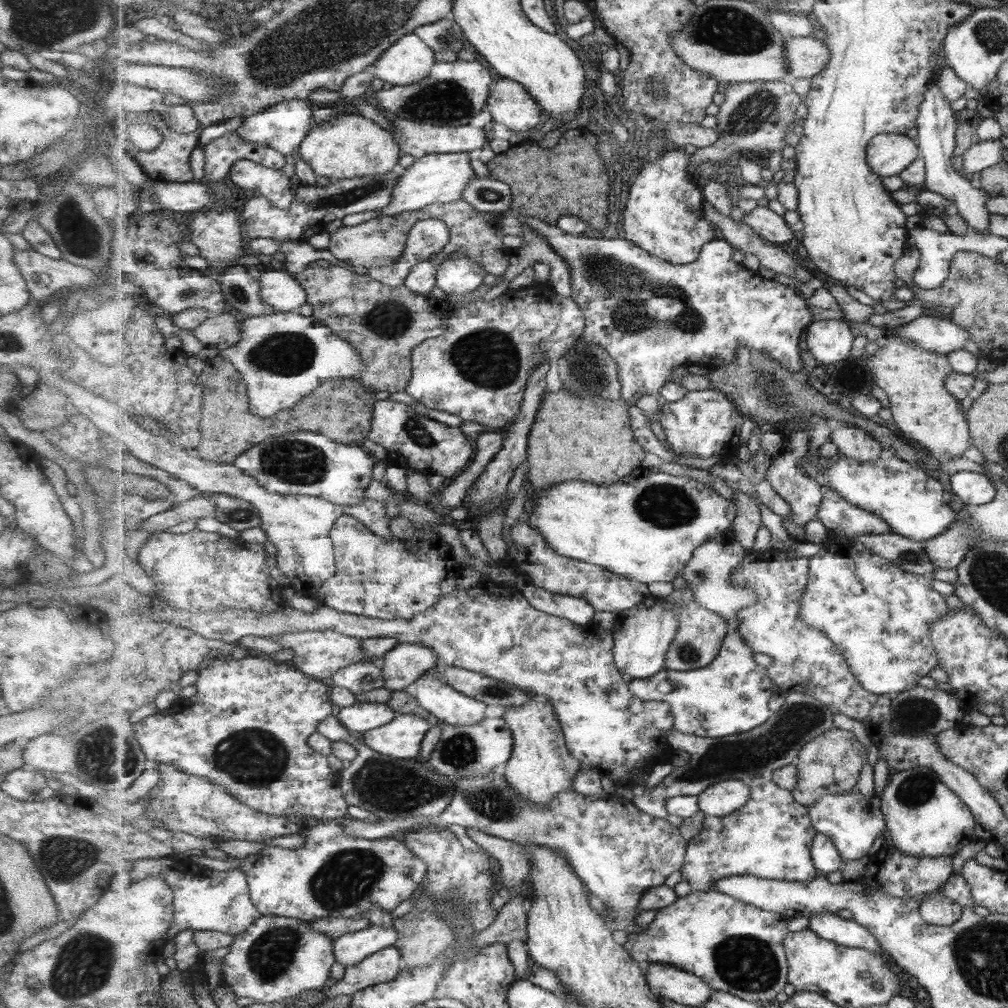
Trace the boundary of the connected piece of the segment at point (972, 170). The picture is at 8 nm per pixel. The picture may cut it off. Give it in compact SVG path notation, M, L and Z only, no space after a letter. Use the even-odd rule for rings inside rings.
M983 140L974 144L965 156L966 177L971 179L972 174L983 172L985 169L995 166L1003 161L1003 147L1001 140Z

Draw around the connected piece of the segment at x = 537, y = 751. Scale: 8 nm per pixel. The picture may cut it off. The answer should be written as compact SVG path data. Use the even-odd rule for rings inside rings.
M534 695L523 706L507 707L502 717L507 721L515 739L512 756L504 767L505 780L509 780L509 784L521 794L521 798L547 808L551 806L551 800L557 799L561 792L575 792L573 780L583 769L581 760L569 751L563 725L551 701Z

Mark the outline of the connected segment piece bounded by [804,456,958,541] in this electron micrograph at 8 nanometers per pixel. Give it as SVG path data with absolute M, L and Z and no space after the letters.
M819 456L804 463L807 470L805 475L817 479L823 488L833 487L857 507L880 516L896 534L917 541L937 539L958 520L957 513L945 500L945 486L925 470L900 457L874 462L858 462L845 457L829 469L821 467L820 460L823 458Z

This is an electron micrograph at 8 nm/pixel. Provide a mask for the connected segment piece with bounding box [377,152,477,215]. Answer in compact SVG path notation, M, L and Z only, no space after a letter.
M469 152L428 154L405 169L395 184L393 203L377 211L381 215L398 215L405 211L421 210L429 204L449 204L464 200L465 190L475 178L477 174L471 166Z

